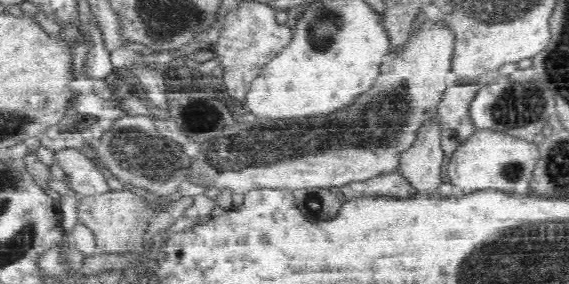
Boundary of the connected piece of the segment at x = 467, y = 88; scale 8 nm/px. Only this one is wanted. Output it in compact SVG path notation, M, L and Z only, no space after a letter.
M477 81L450 86L443 93L443 99L437 103L442 148L449 158L476 131L468 109L481 84L482 81Z

